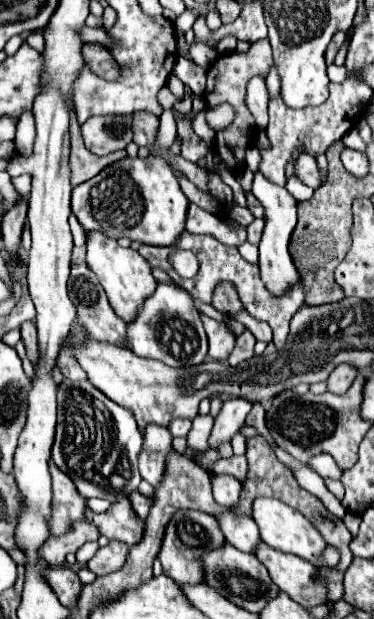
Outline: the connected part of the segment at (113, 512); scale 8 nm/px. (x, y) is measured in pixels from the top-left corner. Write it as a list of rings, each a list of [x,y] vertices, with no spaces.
[[[128,498],[116,500],[102,514],[92,512],[86,506],[86,520],[94,522],[100,528],[100,534],[104,534],[108,540],[120,540],[126,542],[128,546],[136,544],[140,540],[140,534],[144,532],[144,520],[136,516]]]

